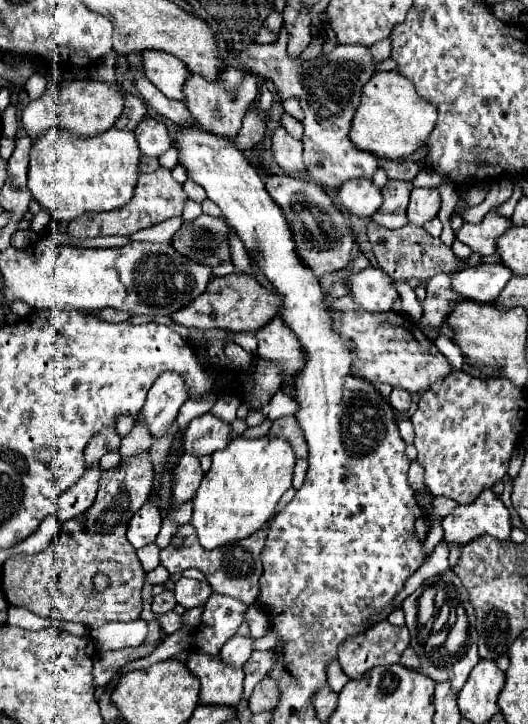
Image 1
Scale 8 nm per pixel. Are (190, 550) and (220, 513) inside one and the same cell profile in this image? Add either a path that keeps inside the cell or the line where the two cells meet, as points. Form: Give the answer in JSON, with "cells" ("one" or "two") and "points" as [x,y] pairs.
{"cells":"two","points":[[190,523],[192,529],[195,529],[196,541],[199,541],[199,544],[208,551],[243,541],[243,538],[248,538],[257,530],[266,529]]}

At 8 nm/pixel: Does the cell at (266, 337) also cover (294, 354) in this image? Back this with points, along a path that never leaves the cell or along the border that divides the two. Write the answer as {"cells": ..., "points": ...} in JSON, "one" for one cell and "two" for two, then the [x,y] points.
{"cells":"one","points":[[280,347]]}

